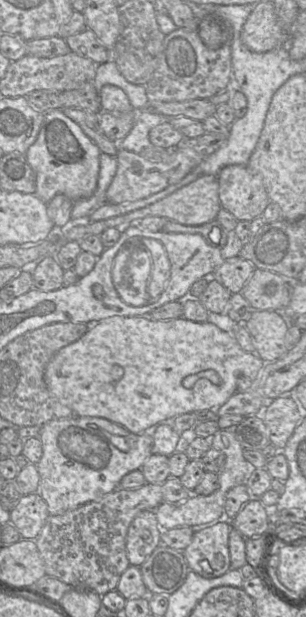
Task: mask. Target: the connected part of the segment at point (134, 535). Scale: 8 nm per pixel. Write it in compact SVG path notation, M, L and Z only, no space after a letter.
M154 510L137 514L128 528L126 554L129 564L140 567L154 549L161 543L160 528Z

